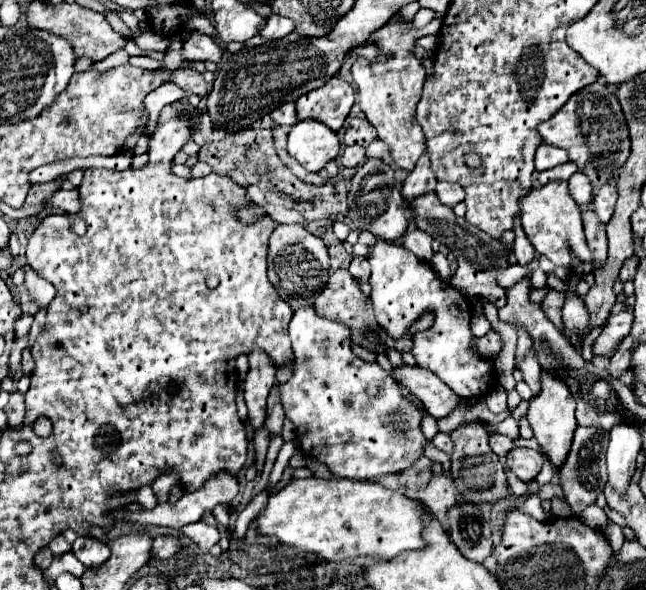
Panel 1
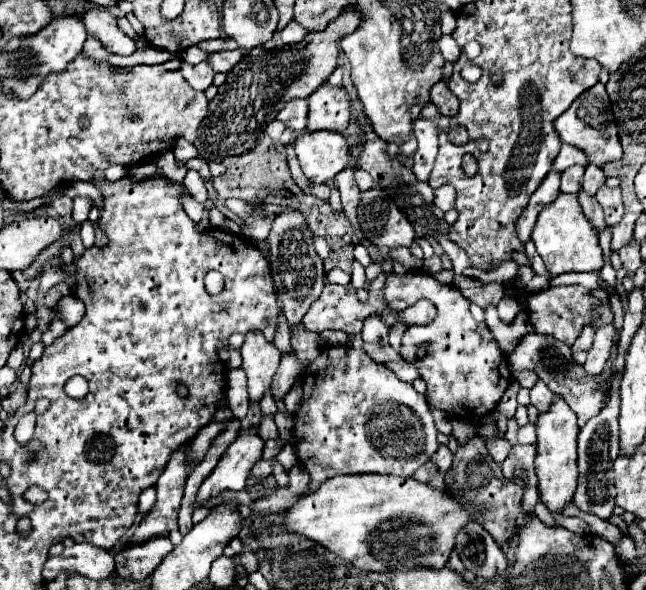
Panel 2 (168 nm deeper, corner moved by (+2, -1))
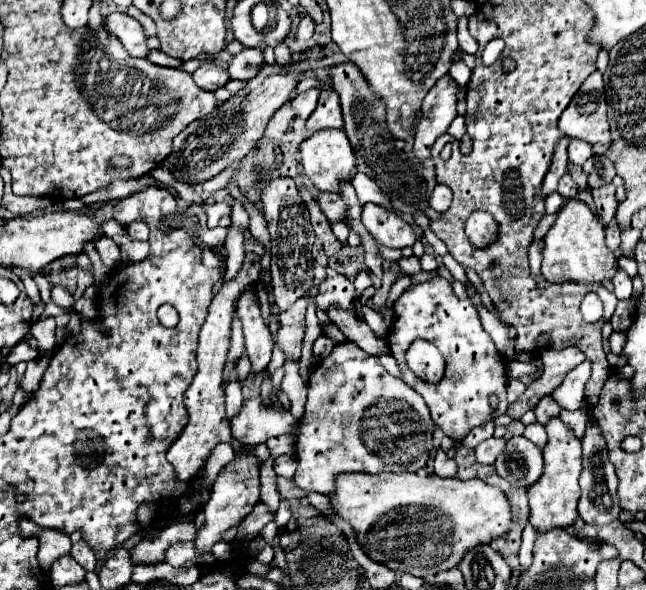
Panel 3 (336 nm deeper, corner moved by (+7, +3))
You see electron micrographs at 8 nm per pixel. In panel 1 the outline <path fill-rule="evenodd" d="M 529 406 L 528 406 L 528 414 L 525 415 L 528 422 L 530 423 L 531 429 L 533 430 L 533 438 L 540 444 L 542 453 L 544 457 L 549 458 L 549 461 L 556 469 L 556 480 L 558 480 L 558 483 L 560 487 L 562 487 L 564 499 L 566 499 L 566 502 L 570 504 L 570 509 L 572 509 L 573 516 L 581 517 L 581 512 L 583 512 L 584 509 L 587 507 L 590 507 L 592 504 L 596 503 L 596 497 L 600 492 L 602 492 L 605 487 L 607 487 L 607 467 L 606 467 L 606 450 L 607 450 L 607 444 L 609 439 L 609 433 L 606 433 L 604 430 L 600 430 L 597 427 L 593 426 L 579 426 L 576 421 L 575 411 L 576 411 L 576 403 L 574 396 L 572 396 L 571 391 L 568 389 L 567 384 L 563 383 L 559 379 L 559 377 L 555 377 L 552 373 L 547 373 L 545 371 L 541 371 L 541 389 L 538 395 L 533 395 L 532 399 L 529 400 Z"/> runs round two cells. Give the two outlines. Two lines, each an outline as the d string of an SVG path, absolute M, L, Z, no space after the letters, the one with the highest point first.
M541 371L541 389L538 395L533 395L532 399L529 400L528 414L525 415L528 422L530 423L531 429L533 430L533 438L540 444L544 457L549 458L549 461L555 469L560 468L561 464L566 460L566 455L572 445L572 439L576 431L576 427L579 425L576 421L575 411L576 403L574 396L568 389L567 384L563 383L559 377L555 377L552 373Z
M578 426L572 439L572 445L566 455L566 460L556 469L556 480L562 487L564 499L570 504L573 516L581 517L581 512L592 504L596 503L596 497L607 487L607 467L606 450L609 439L609 433L593 426Z

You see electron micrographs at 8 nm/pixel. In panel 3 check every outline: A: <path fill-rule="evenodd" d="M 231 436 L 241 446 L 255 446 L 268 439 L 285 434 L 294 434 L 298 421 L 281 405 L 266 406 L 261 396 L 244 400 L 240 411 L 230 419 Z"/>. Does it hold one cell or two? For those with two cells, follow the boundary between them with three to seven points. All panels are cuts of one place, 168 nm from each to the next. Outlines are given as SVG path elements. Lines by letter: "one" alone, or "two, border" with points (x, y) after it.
A: one

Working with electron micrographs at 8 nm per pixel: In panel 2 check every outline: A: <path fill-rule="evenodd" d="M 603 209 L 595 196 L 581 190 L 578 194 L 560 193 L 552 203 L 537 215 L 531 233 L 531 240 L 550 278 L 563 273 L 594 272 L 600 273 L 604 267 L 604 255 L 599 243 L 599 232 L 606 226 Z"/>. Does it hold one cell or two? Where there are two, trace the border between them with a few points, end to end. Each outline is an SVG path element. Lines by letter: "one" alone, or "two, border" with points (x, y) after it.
A: two, border (577, 194), (577, 201), (586, 219), (599, 231)

